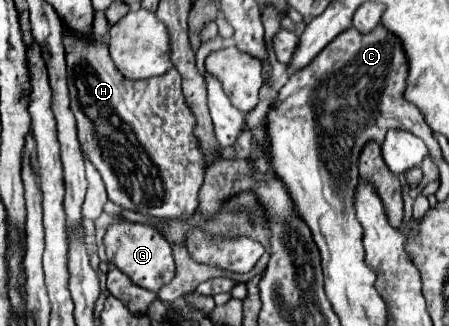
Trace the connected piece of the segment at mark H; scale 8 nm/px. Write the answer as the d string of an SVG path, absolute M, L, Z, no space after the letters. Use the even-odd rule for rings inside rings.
M64 30L64 46L78 140L82 152L100 172L108 198L146 216L190 220L198 208L198 190L210 162L196 140L196 116L184 100L176 68L156 78L134 81L118 72L106 42L88 44L74 40ZM152 82L154 86L150 86Z

